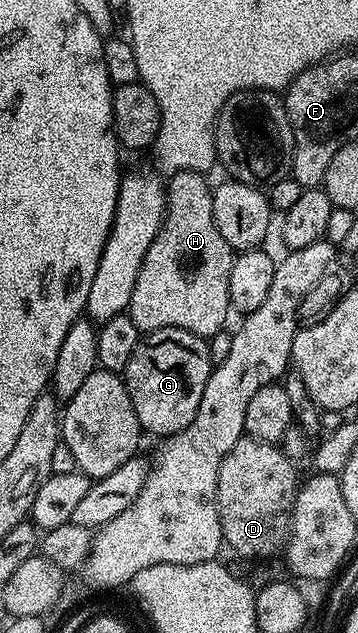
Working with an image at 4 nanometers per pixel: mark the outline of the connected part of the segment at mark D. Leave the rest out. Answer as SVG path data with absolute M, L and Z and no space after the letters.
M242 438L236 442L234 449L230 449L230 453L226 453L218 469L216 504L227 550L229 547L244 559L268 559L283 552L292 526L292 506L298 490L298 478L292 467L295 467L293 460L284 456L277 444L263 443L257 439Z

